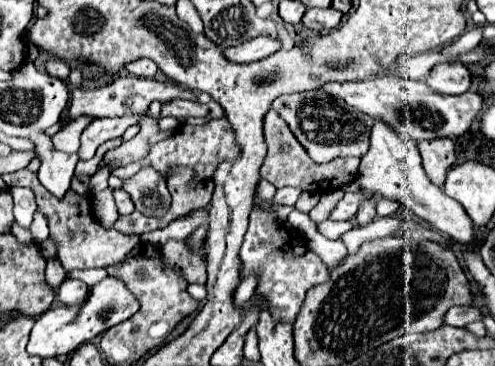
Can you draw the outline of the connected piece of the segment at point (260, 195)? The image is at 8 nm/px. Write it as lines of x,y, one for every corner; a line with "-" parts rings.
259,179
259,183
257,183
257,199
261,199
261,201
271,201
273,199
273,195
275,195
275,187
271,185
271,183
267,183
265,179

